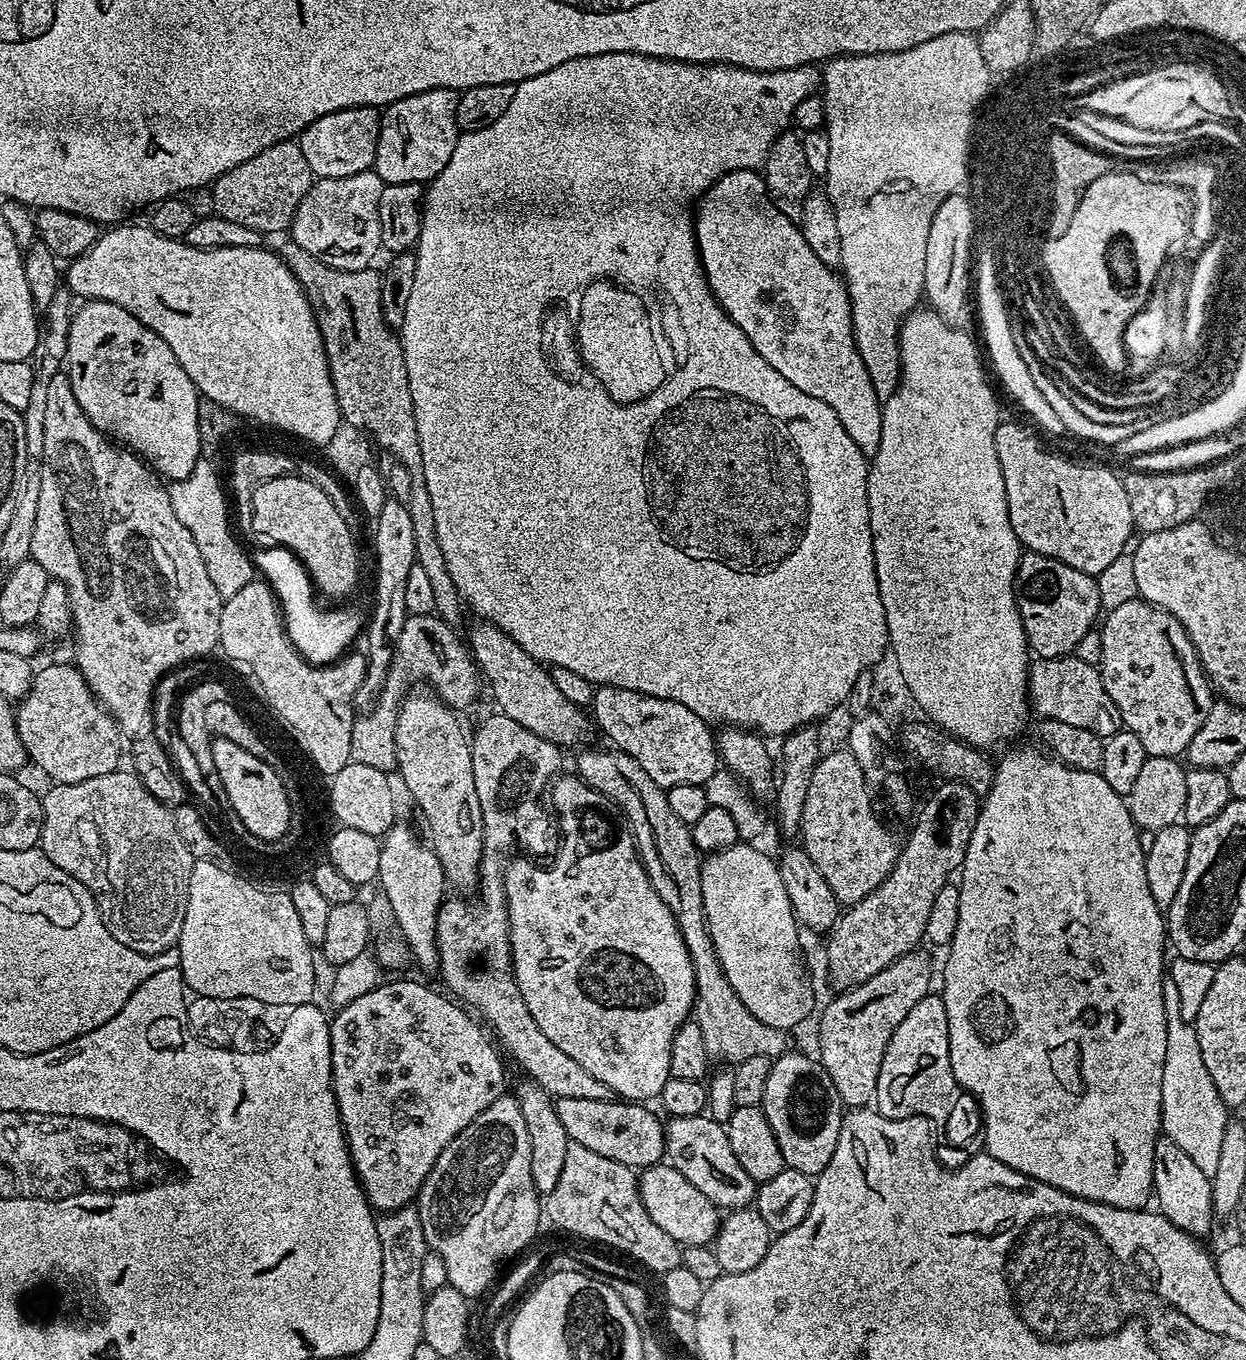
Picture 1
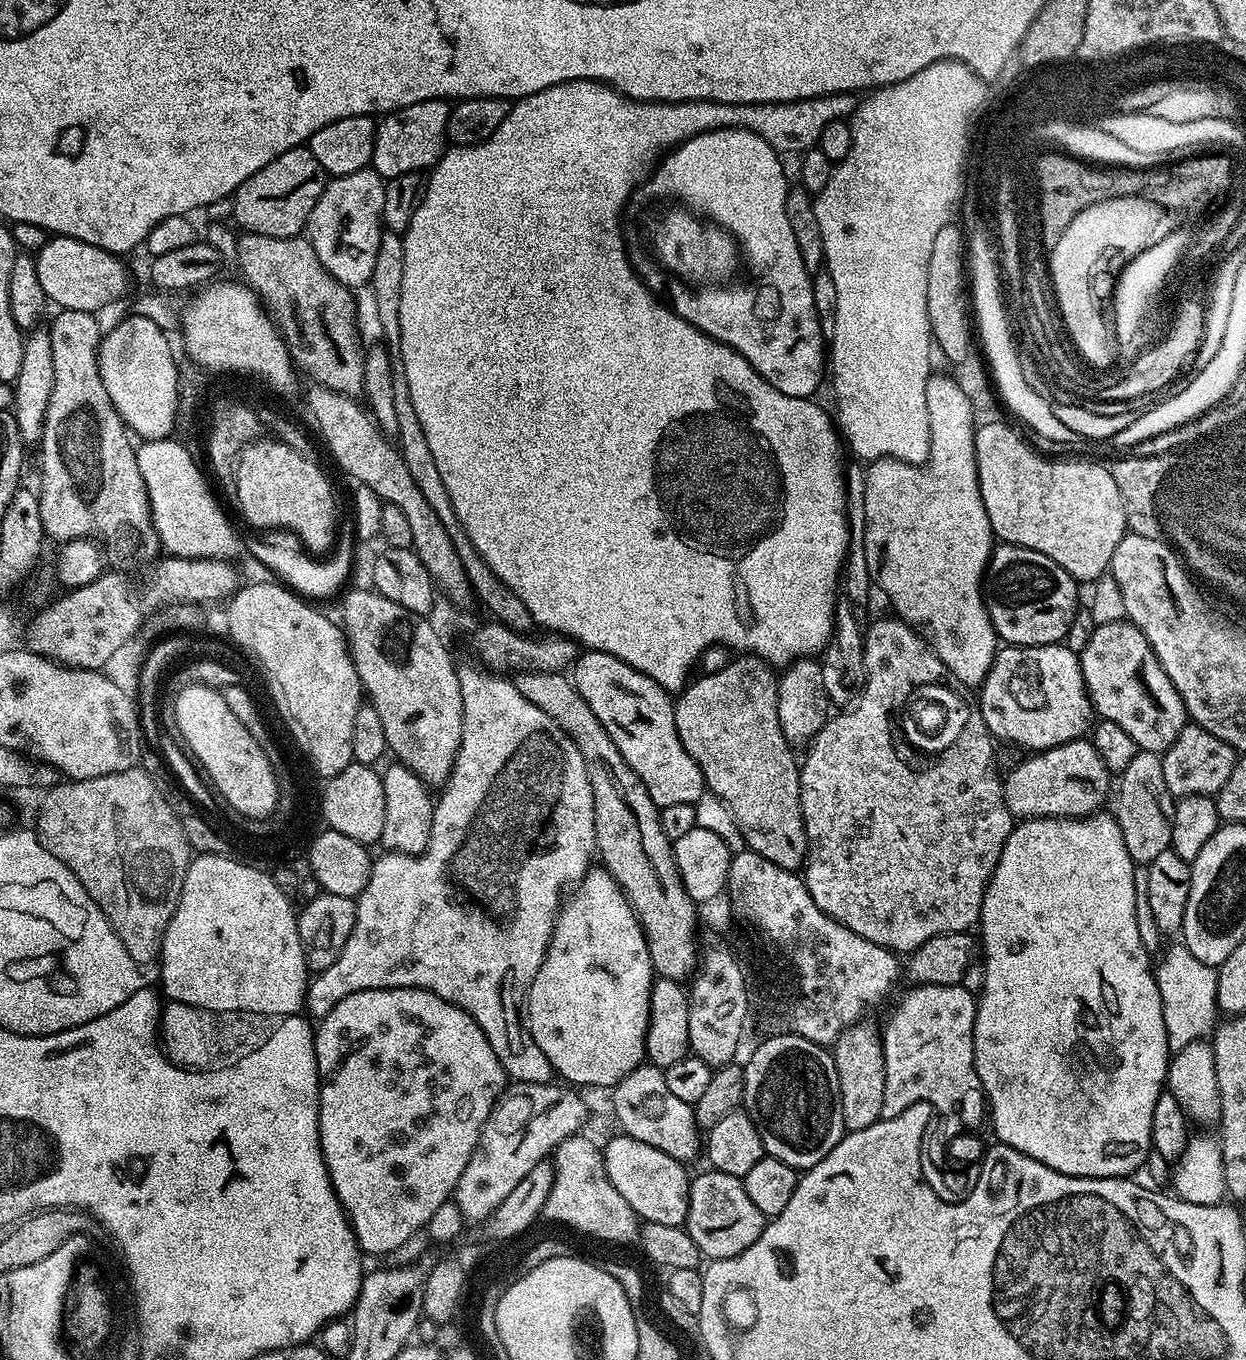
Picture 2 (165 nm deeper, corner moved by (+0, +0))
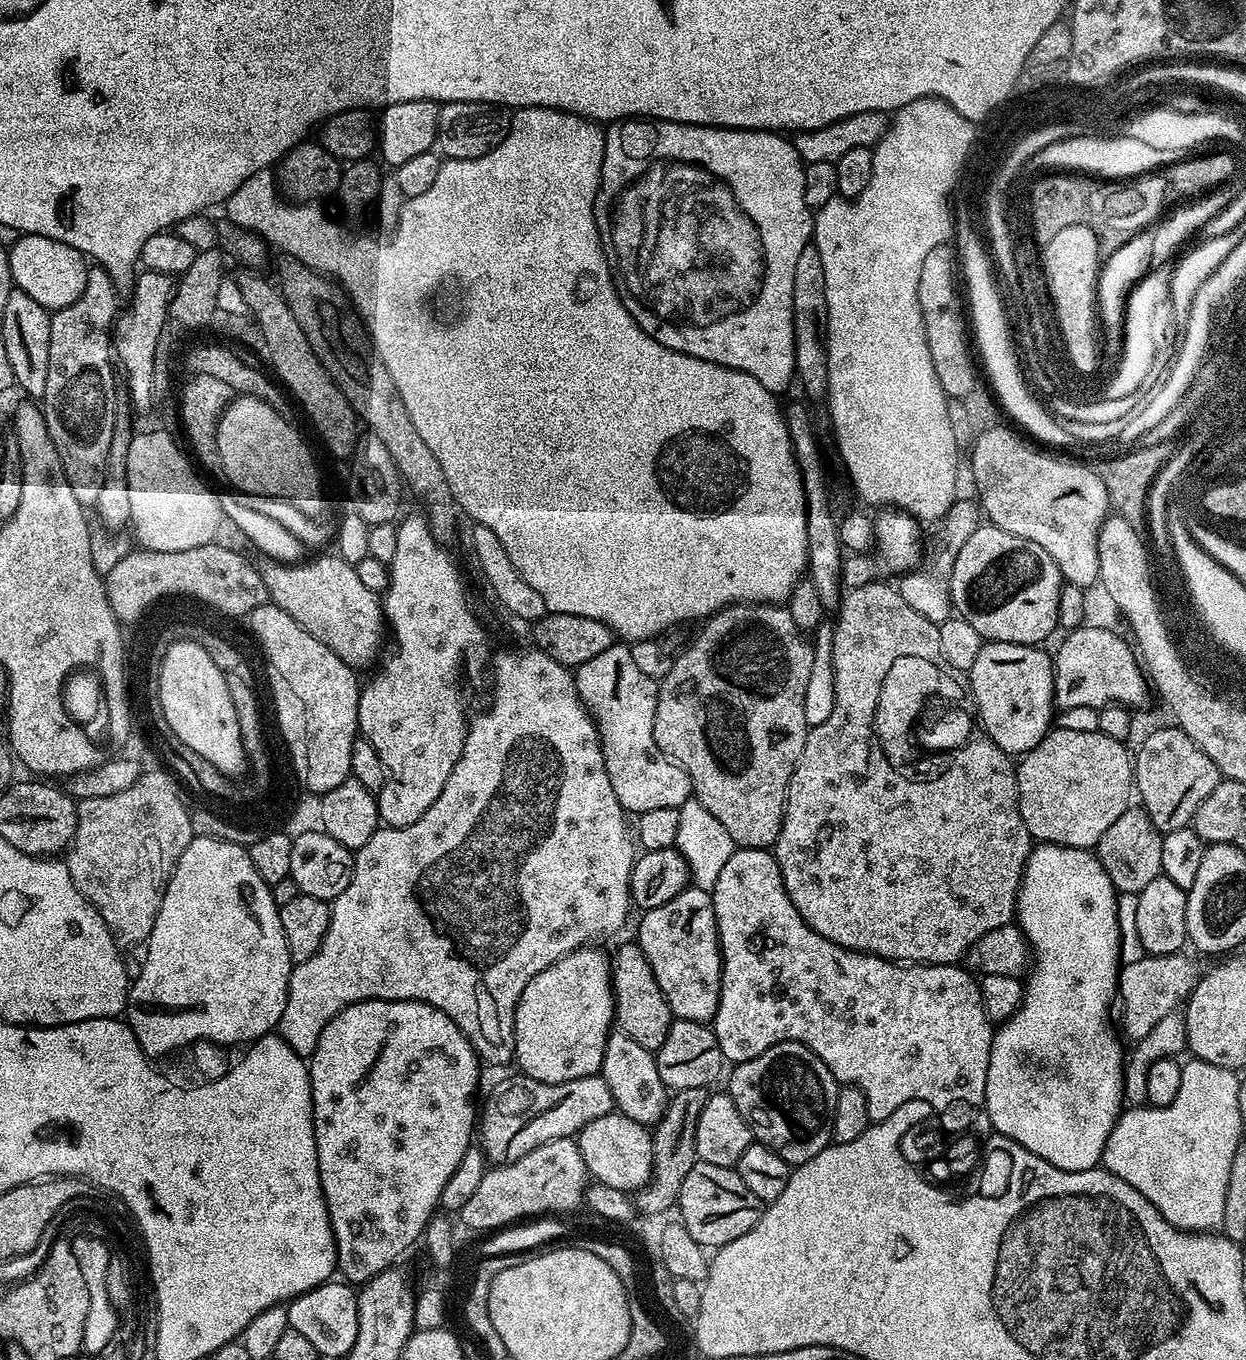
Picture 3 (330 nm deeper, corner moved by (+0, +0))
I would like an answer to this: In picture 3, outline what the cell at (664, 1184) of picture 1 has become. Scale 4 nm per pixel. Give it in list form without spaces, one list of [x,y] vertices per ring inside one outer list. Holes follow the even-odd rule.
[[[619,1111],[594,1118],[578,1134],[578,1143],[593,1181],[632,1194],[652,1179],[652,1132],[645,1125],[621,1116]]]

